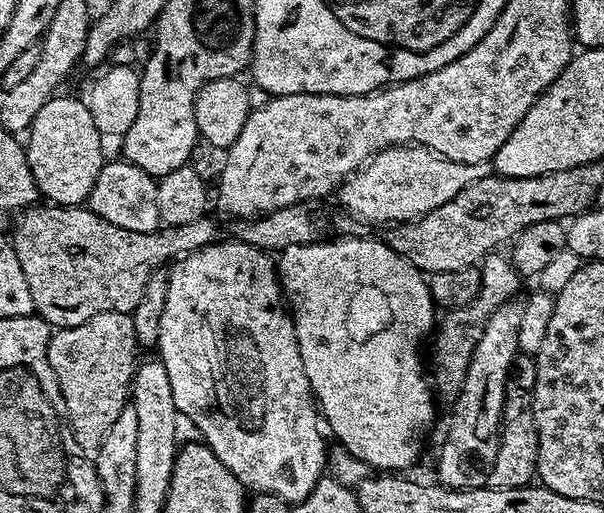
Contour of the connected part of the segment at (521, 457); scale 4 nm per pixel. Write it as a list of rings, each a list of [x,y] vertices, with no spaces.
[[[520,355],[513,367],[511,385],[507,389],[507,404],[504,407],[505,429],[500,433],[500,446],[495,465],[491,467],[488,483],[504,490],[518,490],[532,485],[538,467],[538,434],[533,429],[530,411],[530,393],[534,389],[536,368],[530,355]]]

